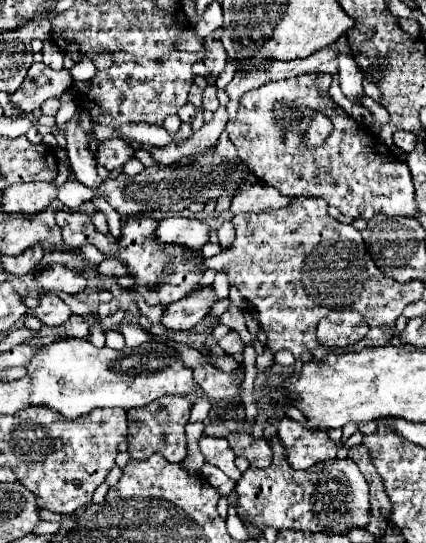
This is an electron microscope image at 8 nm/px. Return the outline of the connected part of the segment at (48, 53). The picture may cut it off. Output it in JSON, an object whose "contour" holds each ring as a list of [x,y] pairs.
{"contour":[[[46,44],[44,48],[44,62],[54,70],[62,70],[62,52],[54,44]]]}

